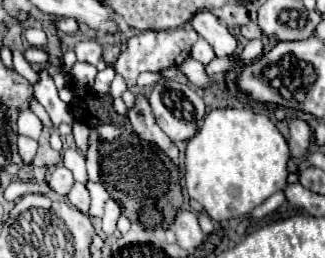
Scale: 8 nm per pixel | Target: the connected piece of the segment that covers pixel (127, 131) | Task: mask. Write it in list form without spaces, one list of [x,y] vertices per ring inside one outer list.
[[[87,96],[81,100],[81,108],[85,108],[85,112],[91,114],[89,124],[97,124],[103,120],[115,120],[123,128],[121,138],[117,138],[117,142],[113,142],[109,146],[101,146],[101,182],[107,188],[107,192],[111,194],[111,198],[117,200],[117,204],[123,208],[123,214],[131,222],[139,222],[139,214],[143,208],[143,226],[145,228],[155,228],[155,226],[167,228],[169,224],[173,224],[173,218],[175,218],[179,206],[183,204],[179,168],[171,162],[171,158],[159,146],[153,146],[153,144],[141,140],[131,130],[127,120],[119,118],[113,112],[109,96],[105,96],[105,98]]]

